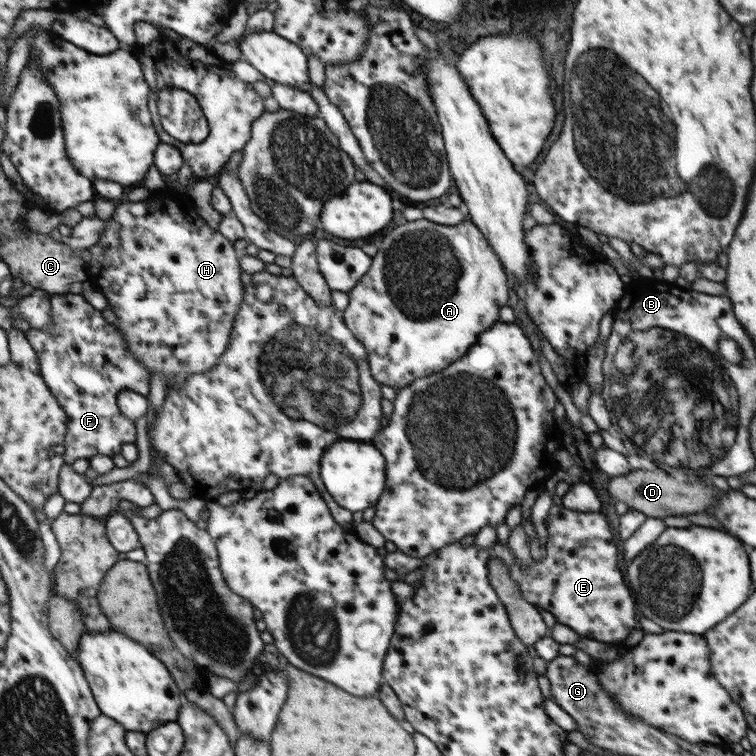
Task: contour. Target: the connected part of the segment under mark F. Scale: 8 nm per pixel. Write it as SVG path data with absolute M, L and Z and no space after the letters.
M53 294L50 298L50 314L56 324L57 333L47 333L43 330L31 328L27 337L36 350L42 375L56 395L60 406L67 413L67 434L64 437L64 458L72 465L78 458L90 459L96 454L116 456L124 444L136 443L136 427L134 420L126 418L118 405L118 397L124 390L133 390L147 397L150 392L151 372L138 358L128 351L126 338L114 323L108 323L102 317L101 311L92 307L82 294Z

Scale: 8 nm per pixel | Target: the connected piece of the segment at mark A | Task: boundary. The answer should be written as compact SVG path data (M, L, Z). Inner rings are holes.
M466 218L454 226L414 220L394 228L384 238L368 272L348 292L348 306L340 315L354 338L364 345L374 380L401 389L417 378L448 368L468 353L479 334L499 320L499 310L508 300L506 278L499 256L472 220Z

